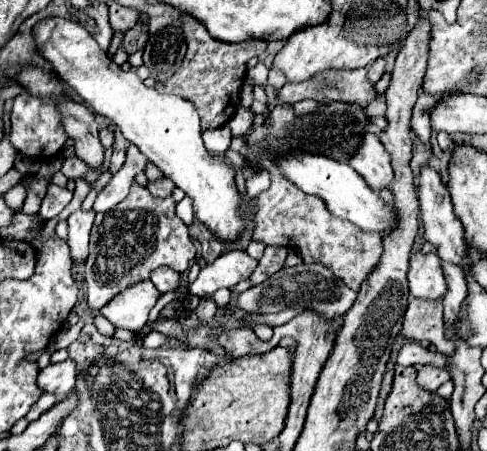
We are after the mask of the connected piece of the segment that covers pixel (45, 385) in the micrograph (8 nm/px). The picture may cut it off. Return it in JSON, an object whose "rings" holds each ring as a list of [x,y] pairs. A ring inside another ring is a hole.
{"rings":[[[67,359],[57,365],[47,365],[37,377],[37,387],[45,393],[65,397],[75,387],[75,379],[77,379],[75,363]]]}

